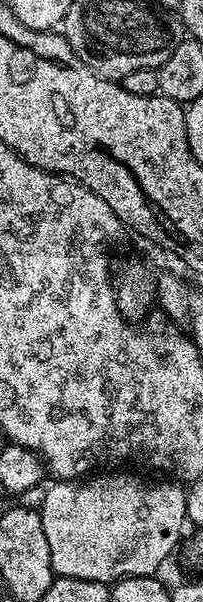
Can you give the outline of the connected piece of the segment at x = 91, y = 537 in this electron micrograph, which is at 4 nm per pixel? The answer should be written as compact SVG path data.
M103 472L88 478L57 480L44 494L39 511L49 545L50 563L58 577L93 580L106 586L122 578L152 577L159 572L157 570L179 540L182 541L181 534L187 526L186 489L171 480L147 482L123 473L127 472Z

